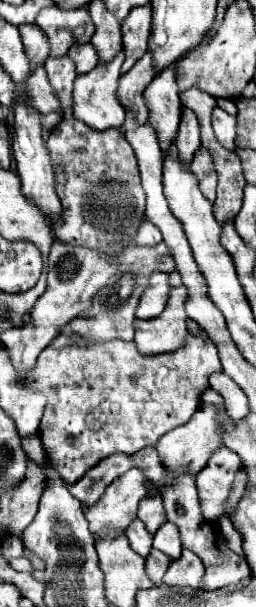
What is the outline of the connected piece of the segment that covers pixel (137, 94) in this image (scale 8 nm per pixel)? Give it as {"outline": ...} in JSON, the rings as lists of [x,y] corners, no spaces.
{"outline":[[[148,51],[132,69],[130,73],[122,75],[120,87],[118,87],[118,99],[122,105],[132,107],[138,113],[138,121],[146,121],[146,105],[144,105],[144,89],[150,85],[154,79],[156,69],[154,69],[154,57]]]}

